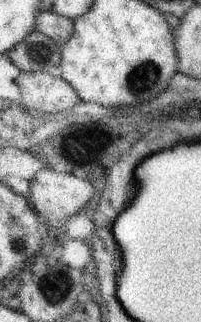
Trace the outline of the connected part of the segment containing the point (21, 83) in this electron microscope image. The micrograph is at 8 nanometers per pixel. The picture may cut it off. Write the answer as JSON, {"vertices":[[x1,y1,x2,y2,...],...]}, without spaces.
{"vertices":[[55,71,21,72,16,79,25,109,37,109,55,115,70,113,80,102,77,92]]}

